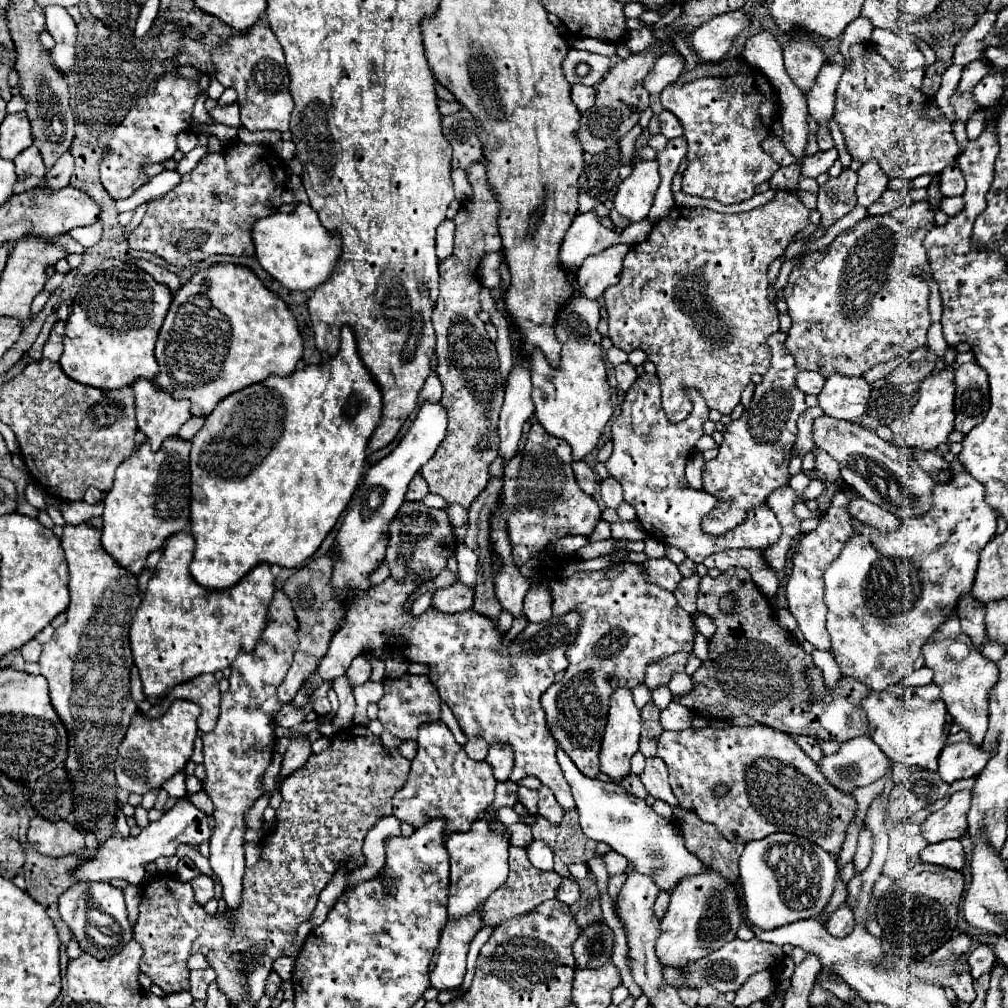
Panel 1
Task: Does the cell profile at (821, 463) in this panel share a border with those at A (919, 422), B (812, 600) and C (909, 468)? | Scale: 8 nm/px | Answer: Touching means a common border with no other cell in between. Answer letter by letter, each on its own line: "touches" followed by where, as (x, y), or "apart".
A: apart
B: touches (844, 490)
C: touches (836, 462)

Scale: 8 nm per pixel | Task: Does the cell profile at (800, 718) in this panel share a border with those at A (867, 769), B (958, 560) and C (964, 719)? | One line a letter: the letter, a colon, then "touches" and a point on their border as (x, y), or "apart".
A: touches (853, 738)
B: touches (857, 680)
C: apart

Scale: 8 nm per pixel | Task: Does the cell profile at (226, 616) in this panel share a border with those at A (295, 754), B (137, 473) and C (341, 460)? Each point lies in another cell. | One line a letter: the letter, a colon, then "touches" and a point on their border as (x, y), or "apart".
A: apart
B: touches (173, 534)
C: touches (222, 587)

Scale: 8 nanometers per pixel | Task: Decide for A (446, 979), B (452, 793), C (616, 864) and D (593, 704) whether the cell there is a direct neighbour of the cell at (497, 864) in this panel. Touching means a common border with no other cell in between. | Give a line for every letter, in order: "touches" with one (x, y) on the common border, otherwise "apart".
A: touches (462, 917)
B: touches (466, 829)
C: apart
D: apart

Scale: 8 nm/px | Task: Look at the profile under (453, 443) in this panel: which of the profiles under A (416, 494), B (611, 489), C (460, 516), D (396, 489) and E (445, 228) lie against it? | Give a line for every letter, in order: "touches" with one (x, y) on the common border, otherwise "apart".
A: touches (425, 481)
B: apart
C: touches (458, 504)
D: touches (444, 435)
E: touches (453, 243)

